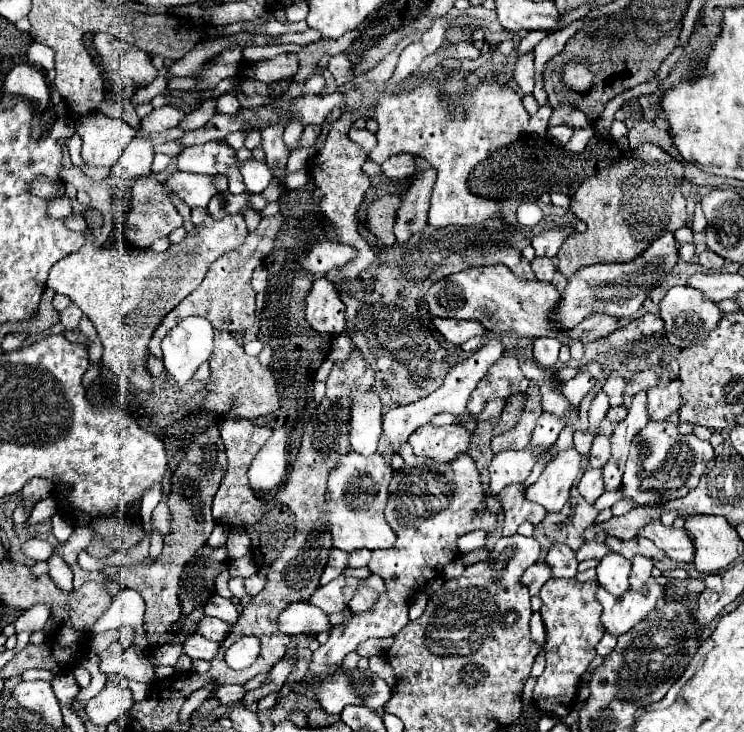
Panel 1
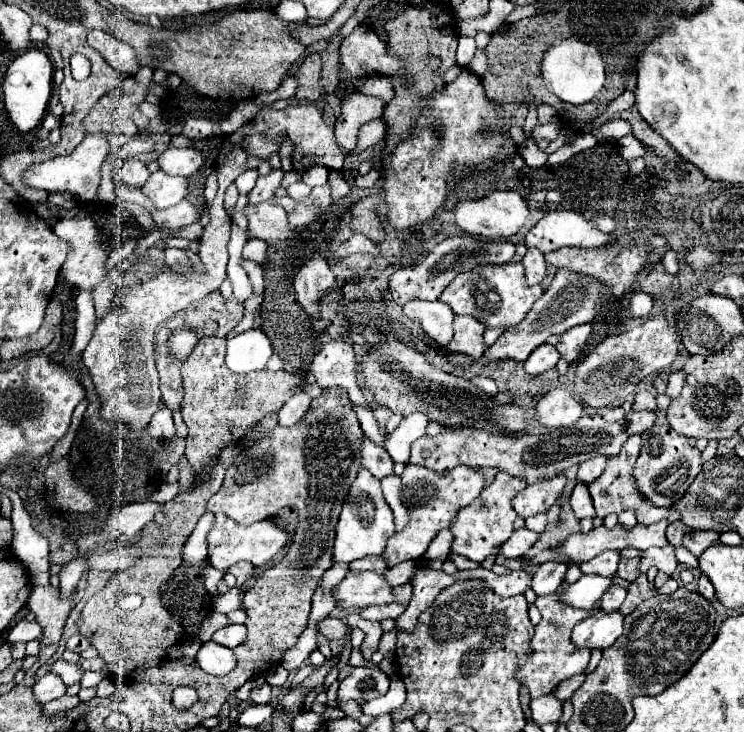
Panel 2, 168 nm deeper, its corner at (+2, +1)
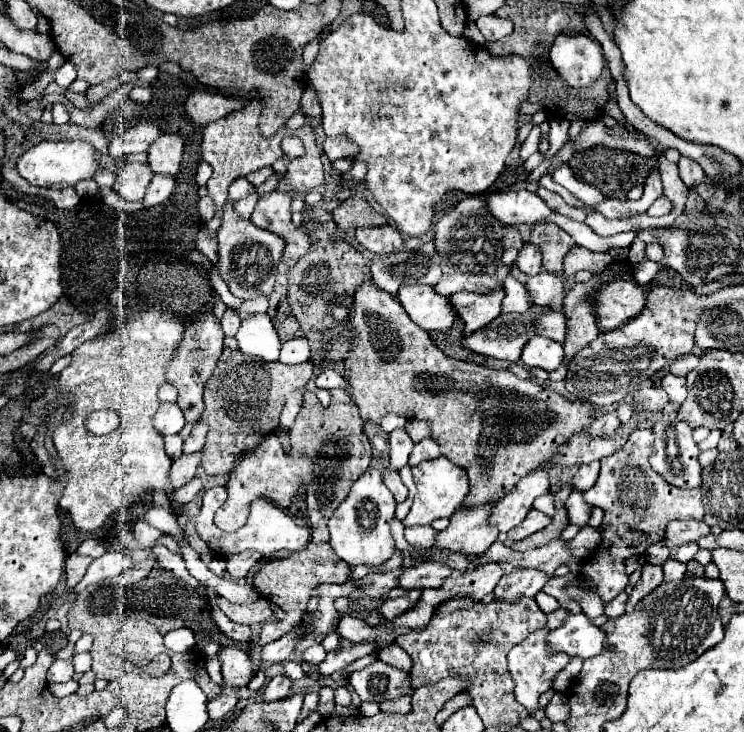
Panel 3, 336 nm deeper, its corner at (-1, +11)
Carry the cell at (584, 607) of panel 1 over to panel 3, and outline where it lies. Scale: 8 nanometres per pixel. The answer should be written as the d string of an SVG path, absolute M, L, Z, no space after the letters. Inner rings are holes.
M558 608L556 612L548 614L546 628L542 628L542 630L530 634L522 644L514 646L514 648L510 650L510 654L508 654L508 670L510 670L510 674L512 674L514 682L516 682L516 688L514 688L516 700L518 700L526 710L538 710L538 698L540 698L540 694L552 688L552 678L554 678L556 672L562 670L562 668L568 664L568 660L570 660L570 656L566 656L566 654L554 654L554 652L548 652L548 648L546 648L546 634L548 634L550 630L558 628L558 626L566 620L566 616L568 616L568 612L566 612L564 608Z

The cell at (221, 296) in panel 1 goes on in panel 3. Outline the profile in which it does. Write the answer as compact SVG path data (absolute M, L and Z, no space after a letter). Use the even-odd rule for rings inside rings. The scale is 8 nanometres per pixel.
M202 312L202 316L196 316L194 322L186 326L180 348L166 368L166 380L178 390L176 404L184 412L186 422L196 422L202 414L202 392L204 392L206 380L212 376L216 368L222 348L224 348L224 332L222 332L222 326L214 320L212 312Z

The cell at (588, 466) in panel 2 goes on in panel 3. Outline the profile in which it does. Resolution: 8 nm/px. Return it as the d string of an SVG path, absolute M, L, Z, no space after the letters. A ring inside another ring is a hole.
M590 462L586 466L580 466L580 470L572 478L572 490L586 492L598 478L600 474L600 462Z

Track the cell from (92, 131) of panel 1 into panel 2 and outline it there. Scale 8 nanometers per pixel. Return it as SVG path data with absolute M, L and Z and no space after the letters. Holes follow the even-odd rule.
M87 134L85 140L73 150L71 156L57 156L55 160L47 160L43 164L35 164L29 170L25 170L23 180L41 190L51 190L51 192L71 192L79 202L91 202L95 198L97 186L99 186L99 166L103 164L105 156L111 150L109 144L111 134Z

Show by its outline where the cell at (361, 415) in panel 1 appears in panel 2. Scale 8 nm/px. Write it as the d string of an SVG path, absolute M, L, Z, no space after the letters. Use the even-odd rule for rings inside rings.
M363 434L363 444L361 444L361 464L367 470L371 470L371 474L377 476L379 480L393 472L393 460L387 454L387 450L375 446L365 434Z

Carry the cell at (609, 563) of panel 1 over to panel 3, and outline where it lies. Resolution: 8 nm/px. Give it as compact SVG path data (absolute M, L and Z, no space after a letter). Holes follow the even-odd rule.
M626 592L618 594L614 600L610 600L610 602L606 604L604 614L606 614L606 616L610 616L610 618L618 618L618 616L622 616L622 614L626 612L626 600L628 600Z

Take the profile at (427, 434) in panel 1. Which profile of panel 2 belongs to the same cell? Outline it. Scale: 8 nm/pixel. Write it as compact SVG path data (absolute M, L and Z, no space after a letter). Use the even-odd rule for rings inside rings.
M641 410L641 412L629 412L619 422L607 422L601 416L583 416L579 418L571 428L561 428L547 434L529 434L519 438L509 438L503 434L491 434L487 430L475 430L475 428L443 428L437 436L421 436L411 446L411 464L427 466L435 472L445 472L455 466L495 466L501 468L513 476L519 476L527 480L527 484L541 482L547 478L553 478L561 472L565 472L573 464L581 464L595 454L603 456L615 456L619 454L623 442L633 436L649 430L657 420L655 410Z

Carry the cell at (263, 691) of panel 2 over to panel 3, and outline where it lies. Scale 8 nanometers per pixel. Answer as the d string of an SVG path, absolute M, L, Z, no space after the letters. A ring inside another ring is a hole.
M276 676L270 680L268 686L262 688L262 698L266 702L274 702L274 700L282 700L286 696L292 694L292 680L288 676Z

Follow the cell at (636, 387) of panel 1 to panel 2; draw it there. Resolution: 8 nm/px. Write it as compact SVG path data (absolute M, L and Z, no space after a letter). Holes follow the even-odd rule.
M639 392L633 402L633 410L655 410L655 398L651 392Z

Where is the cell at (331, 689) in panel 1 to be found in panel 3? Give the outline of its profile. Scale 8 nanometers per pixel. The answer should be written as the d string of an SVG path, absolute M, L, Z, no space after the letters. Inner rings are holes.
M380 660L366 666L364 670L350 674L350 686L360 696L362 702L382 704L386 700L396 700L400 696L412 694L410 674Z

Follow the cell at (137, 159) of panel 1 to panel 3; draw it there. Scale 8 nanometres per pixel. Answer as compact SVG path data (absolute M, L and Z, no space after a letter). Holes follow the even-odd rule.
M124 164L124 168L116 176L116 192L126 202L138 202L144 198L146 186L152 176L154 174L148 164Z

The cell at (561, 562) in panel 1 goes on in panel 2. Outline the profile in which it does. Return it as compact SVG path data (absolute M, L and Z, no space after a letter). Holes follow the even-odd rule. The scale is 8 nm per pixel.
M543 562L537 572L533 574L533 590L537 594L551 594L557 590L557 586L563 582L567 564L563 562Z

